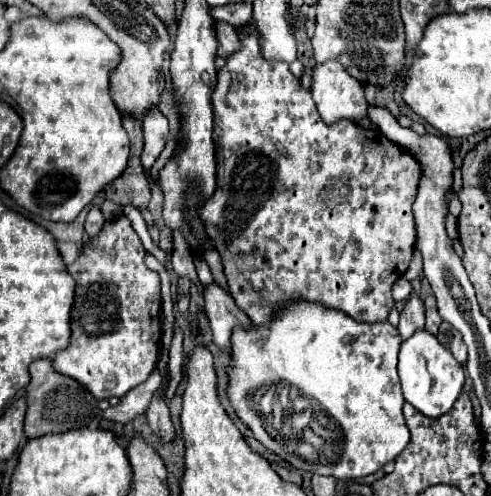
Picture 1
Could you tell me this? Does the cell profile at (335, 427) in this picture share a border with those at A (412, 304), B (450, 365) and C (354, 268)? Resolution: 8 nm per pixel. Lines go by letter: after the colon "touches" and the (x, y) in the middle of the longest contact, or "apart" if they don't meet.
A: touches (399, 334)
B: touches (398, 374)
C: touches (325, 308)

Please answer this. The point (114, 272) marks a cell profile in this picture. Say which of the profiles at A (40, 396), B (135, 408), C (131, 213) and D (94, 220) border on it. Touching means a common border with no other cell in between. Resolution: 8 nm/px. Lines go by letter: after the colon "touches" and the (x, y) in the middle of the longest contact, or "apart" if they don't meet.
A: touches (75, 380)
B: touches (139, 384)
C: touches (135, 232)
D: touches (99, 233)

